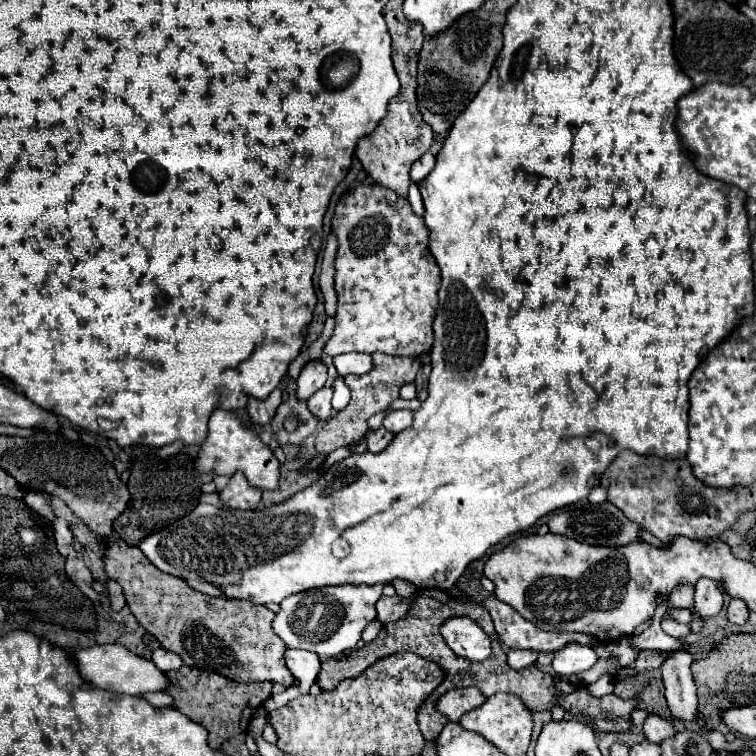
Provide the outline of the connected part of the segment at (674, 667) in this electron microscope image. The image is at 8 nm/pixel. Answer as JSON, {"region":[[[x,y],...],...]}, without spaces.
{"region":[[[674,651],[672,657],[668,657],[662,663],[662,677],[664,677],[664,689],[668,699],[668,709],[674,719],[694,721],[696,719],[696,685],[692,675],[692,655],[688,651]]]}

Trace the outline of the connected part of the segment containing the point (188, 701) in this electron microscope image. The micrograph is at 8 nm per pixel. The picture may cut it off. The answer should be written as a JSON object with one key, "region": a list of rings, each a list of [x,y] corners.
{"region":[[[182,665],[178,671],[166,673],[170,685],[166,693],[174,699],[172,707],[198,725],[202,725],[208,731],[208,745],[210,749],[220,749],[222,741],[236,737],[240,733],[246,733],[250,715],[270,697],[272,683],[236,683],[232,679],[226,679],[218,673],[194,669],[188,665]]]}

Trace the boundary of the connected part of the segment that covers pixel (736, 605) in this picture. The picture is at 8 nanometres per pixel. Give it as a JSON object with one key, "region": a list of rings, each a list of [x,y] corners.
{"region":[[[732,599],[728,605],[728,621],[734,625],[744,625],[748,621],[748,605],[744,605],[744,601],[740,599]]]}

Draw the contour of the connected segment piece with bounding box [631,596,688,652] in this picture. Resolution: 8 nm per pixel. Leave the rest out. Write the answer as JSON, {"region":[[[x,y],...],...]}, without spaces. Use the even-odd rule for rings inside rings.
{"region":[[[660,596],[658,598],[658,606],[655,615],[652,618],[650,628],[647,628],[639,635],[632,635],[632,647],[638,649],[639,652],[646,649],[660,649],[660,651],[674,651],[674,649],[682,649],[688,647],[688,643],[680,641],[676,638],[668,636],[661,629],[661,619],[666,613],[668,598]]]}

